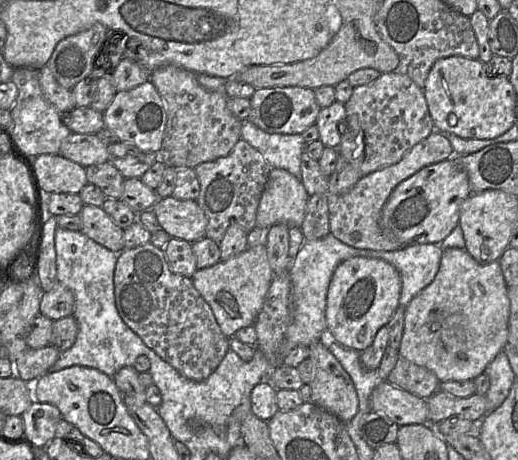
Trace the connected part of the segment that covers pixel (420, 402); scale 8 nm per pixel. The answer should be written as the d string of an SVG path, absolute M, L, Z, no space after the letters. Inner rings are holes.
M382 381L369 397L371 411L385 414L398 426L427 424L426 399Z

